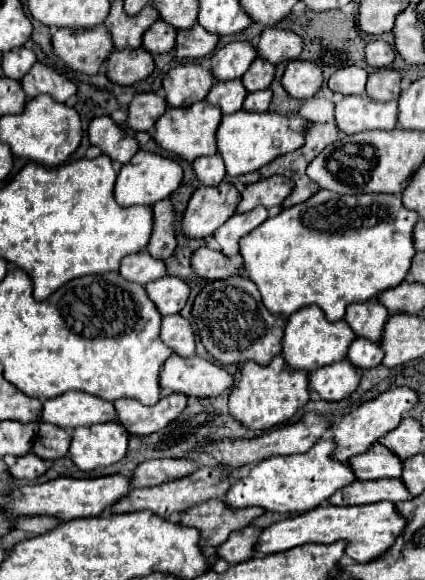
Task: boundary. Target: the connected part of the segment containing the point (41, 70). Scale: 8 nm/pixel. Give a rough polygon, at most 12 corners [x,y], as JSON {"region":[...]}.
{"region":[[36,63],[22,89],[28,99],[50,95],[64,103],[76,85],[56,69]]}

